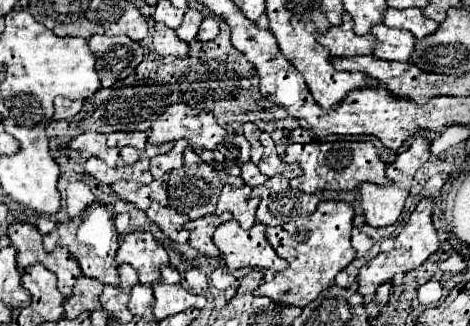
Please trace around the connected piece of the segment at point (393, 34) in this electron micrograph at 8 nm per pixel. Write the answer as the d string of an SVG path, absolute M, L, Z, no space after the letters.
M383 23L373 25L371 33L375 35L377 43L373 49L373 55L377 59L385 61L409 61L409 55L413 53L415 35L405 29L391 29Z

